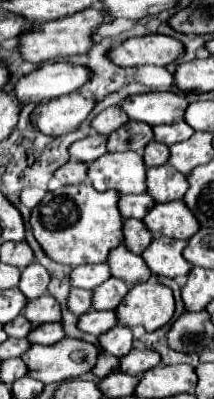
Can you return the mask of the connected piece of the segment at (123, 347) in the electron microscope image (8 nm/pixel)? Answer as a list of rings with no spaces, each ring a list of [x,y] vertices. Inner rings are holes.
[[[115,325],[109,329],[105,335],[99,337],[99,343],[103,351],[115,355],[115,357],[125,357],[133,349],[133,331],[123,325]]]

